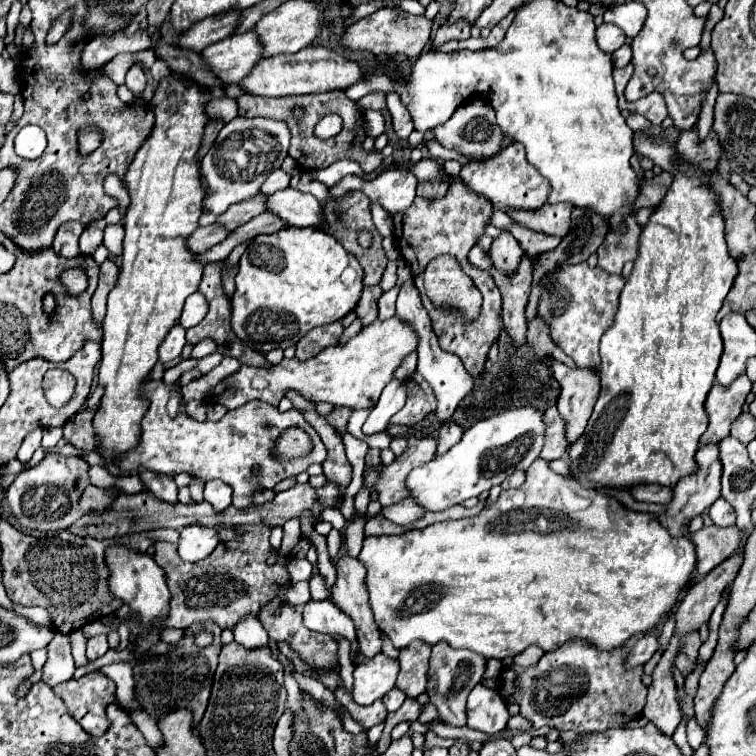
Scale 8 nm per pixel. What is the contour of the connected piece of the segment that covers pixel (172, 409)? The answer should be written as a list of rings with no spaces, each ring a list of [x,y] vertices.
[[[178,379],[174,382],[174,391],[172,392],[172,395],[170,396],[167,405],[168,415],[170,415],[170,417],[175,417],[176,413],[178,413],[179,403],[181,399],[180,390],[181,390],[181,383],[180,383],[180,379]]]

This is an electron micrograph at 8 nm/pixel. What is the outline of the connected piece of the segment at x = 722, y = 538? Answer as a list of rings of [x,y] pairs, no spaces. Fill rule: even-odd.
[[[710,525],[692,533],[690,539],[694,541],[698,555],[698,563],[692,575],[692,585],[694,585],[700,579],[698,575],[706,575],[718,563],[728,559],[736,551],[736,547],[740,547],[744,535],[740,535],[740,529],[736,525],[732,527]]]

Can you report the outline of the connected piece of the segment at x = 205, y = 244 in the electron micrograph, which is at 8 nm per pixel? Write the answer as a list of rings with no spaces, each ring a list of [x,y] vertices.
[[[212,223],[208,227],[198,227],[188,239],[188,249],[202,255],[208,249],[212,249],[214,245],[218,245],[220,241],[224,241],[228,235],[230,235],[230,231],[224,229],[224,225],[218,225],[218,223]]]

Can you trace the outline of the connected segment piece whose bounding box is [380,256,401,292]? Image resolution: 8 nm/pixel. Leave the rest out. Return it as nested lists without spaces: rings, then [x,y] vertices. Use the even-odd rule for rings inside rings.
[[[401,256],[394,261],[388,262],[386,270],[385,270],[382,280],[380,282],[383,292],[390,290],[391,288],[393,288],[396,285],[396,281],[397,281],[396,271],[397,271],[397,267],[398,267],[398,262],[400,260],[401,260]]]

